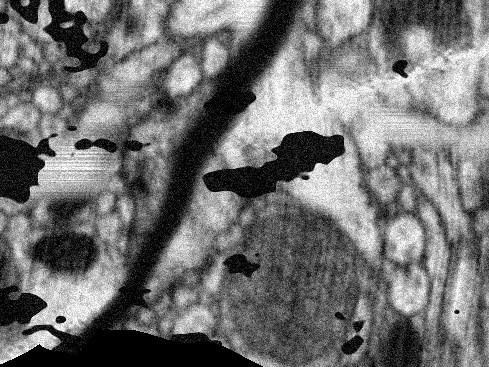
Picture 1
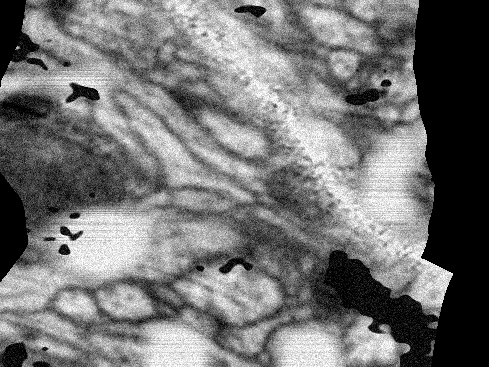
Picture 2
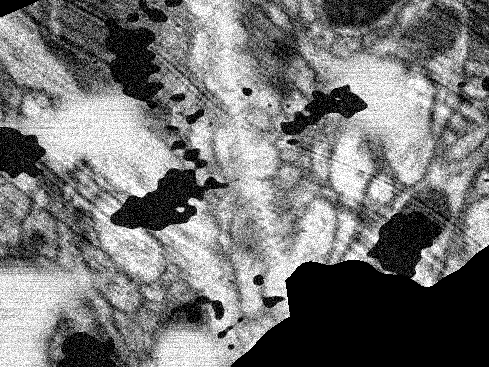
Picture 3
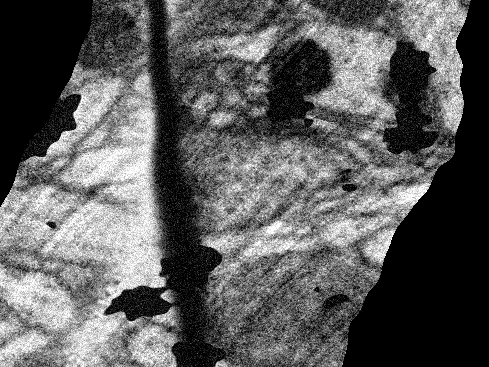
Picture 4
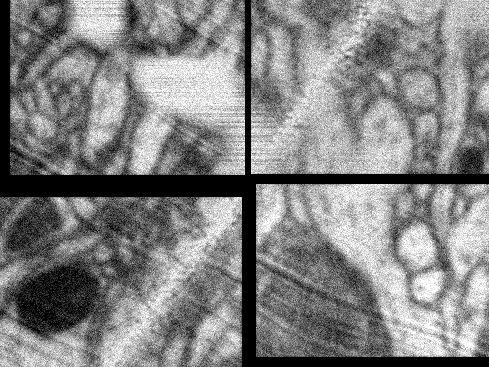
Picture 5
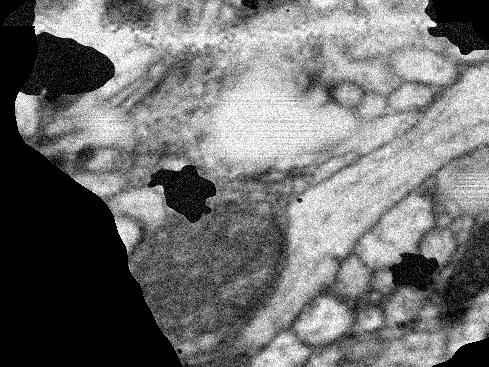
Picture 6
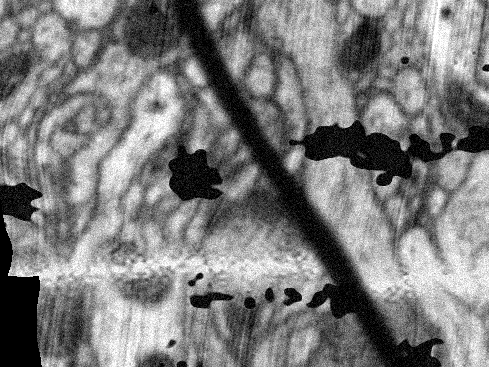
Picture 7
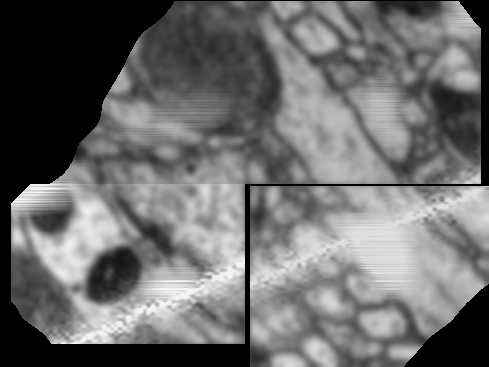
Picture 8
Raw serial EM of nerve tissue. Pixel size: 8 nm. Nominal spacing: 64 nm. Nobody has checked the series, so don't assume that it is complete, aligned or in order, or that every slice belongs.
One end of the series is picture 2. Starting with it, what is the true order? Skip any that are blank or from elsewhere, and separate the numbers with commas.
2, 5, 3, 7, 4, 6, 8, 1

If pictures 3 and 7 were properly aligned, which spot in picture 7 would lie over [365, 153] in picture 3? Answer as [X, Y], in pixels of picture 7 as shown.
[207, 114]

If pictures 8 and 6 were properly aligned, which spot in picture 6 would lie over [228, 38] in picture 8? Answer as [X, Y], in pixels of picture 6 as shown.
[212, 300]

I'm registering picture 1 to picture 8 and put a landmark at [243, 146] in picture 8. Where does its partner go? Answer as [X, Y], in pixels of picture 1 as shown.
[237, 218]

